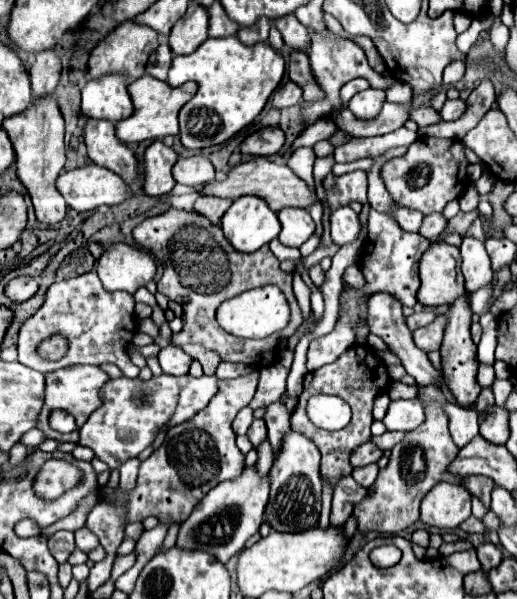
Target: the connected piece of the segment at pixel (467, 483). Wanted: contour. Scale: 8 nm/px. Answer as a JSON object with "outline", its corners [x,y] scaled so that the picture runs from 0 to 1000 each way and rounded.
{"outline":[[[897,795],[897,815],[909,818],[909,825],[925,828],[936,838],[936,845],[948,845],[948,825],[956,811],[959,808],[944,795]]]}

